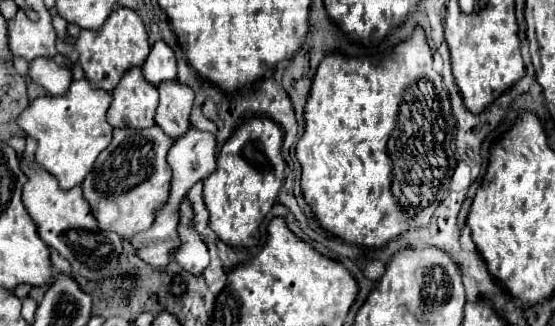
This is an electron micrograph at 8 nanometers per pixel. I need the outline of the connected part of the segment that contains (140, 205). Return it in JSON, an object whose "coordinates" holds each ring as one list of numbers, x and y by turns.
{"coordinates":[[157,125,145,131,113,131,111,145,105,151,101,151,93,171,81,183,83,195,101,229,113,231,123,239,131,239,153,225,157,211,169,199,171,175,165,155,171,145,173,139,165,135]]}

